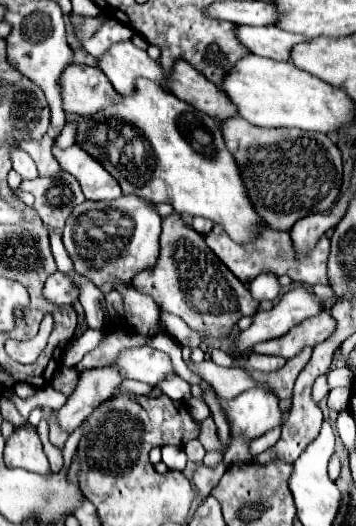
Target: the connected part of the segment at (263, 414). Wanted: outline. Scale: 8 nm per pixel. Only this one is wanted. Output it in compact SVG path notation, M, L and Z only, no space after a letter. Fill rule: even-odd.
M213 388L211 389L219 406L221 406L221 410L225 412L225 418L227 418L227 424L229 424L229 434L231 434L231 440L229 440L225 452L223 452L223 464L225 466L251 464L253 456L247 450L249 442L263 436L271 428L283 424L283 414L279 410L279 398L275 394L269 394L269 392L261 390L261 388L251 388L251 390L245 390L243 394L239 394L237 398L233 398L233 400L223 400L215 393Z

